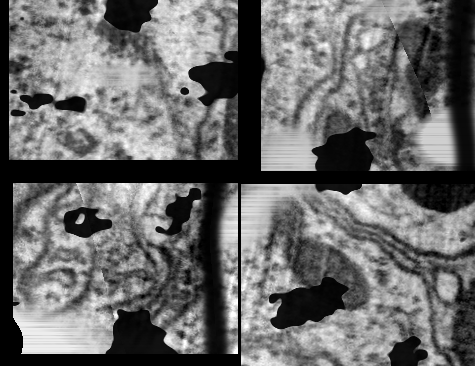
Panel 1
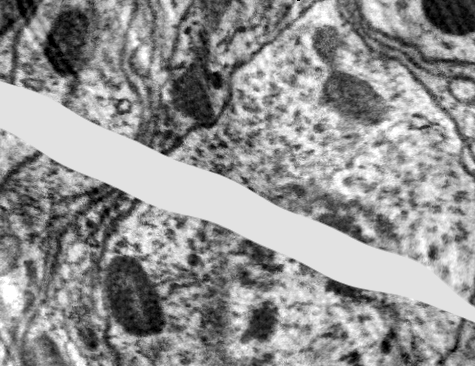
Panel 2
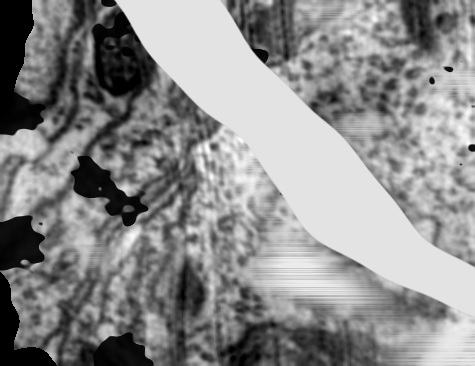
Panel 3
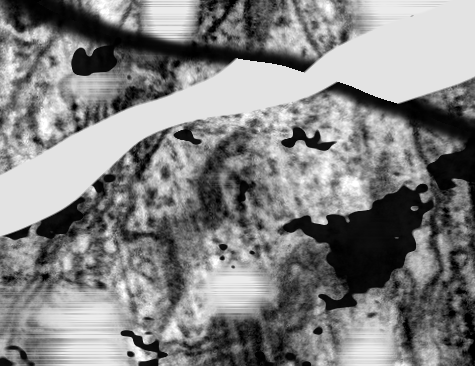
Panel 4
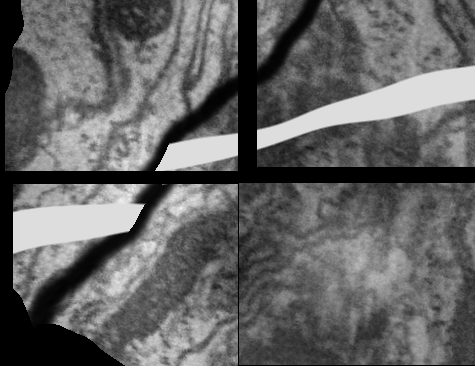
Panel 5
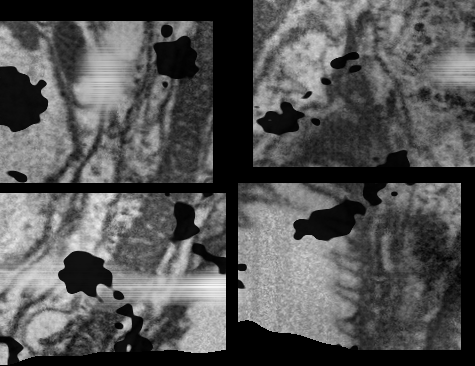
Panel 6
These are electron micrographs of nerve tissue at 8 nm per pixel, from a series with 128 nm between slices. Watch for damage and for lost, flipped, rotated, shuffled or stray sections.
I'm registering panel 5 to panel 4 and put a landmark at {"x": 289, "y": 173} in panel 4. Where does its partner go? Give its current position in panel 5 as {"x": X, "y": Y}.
{"x": 363, "y": 148}

